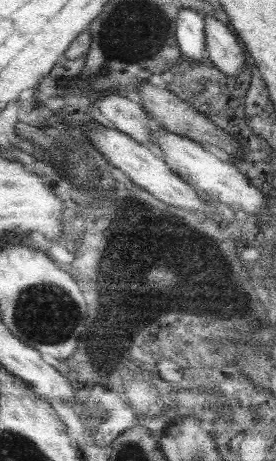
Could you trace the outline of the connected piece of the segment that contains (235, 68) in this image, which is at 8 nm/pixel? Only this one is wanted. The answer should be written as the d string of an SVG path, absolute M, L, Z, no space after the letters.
M205 16L204 52L215 69L226 76L236 76L245 66L241 46L228 27L213 16Z

